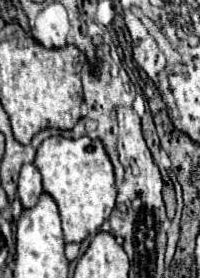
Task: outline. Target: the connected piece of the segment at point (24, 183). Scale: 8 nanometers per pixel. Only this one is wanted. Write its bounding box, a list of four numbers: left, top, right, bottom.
[18,165,44,209]

